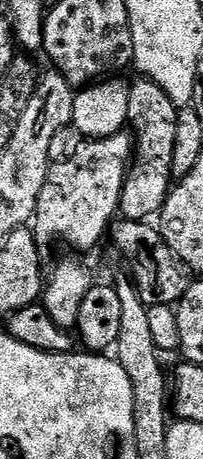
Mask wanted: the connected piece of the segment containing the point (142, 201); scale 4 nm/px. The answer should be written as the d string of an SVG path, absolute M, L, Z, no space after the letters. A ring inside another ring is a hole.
M138 78L138 81L130 84L129 127L138 128L138 136L134 140L132 167L120 198L120 212L127 220L153 221L170 197L172 181L175 179L172 160L176 154L176 122L179 111L172 98L168 98L168 94L164 94L156 82Z

